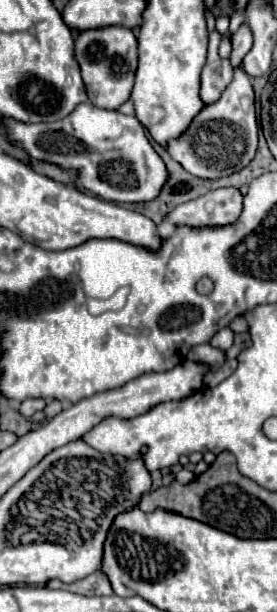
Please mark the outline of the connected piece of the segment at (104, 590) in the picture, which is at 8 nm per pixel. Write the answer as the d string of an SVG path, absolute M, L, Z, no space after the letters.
M95 571L95 573L87 575L85 579L69 583L69 585L53 579L47 583L47 589L65 589L65 591L71 591L77 595L111 595L113 593L105 573L101 573L101 571Z

